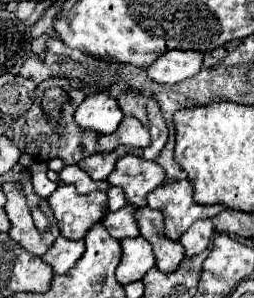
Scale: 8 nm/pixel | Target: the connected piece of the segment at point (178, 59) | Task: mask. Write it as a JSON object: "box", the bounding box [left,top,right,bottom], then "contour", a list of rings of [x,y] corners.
{"box":[149,51,203,85],"contour":[[[167,51],[151,67],[149,77],[157,83],[173,85],[201,71],[203,53],[201,51]]]}

